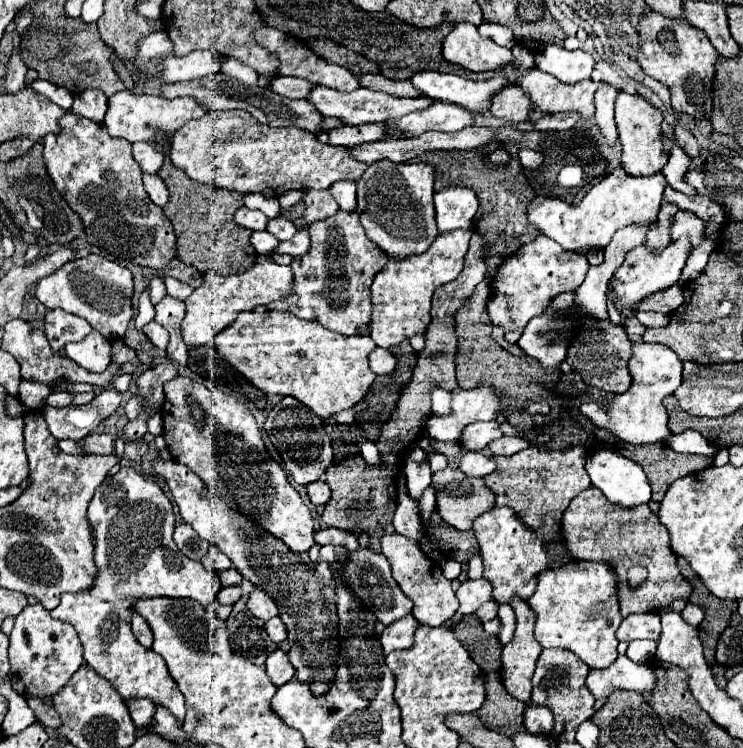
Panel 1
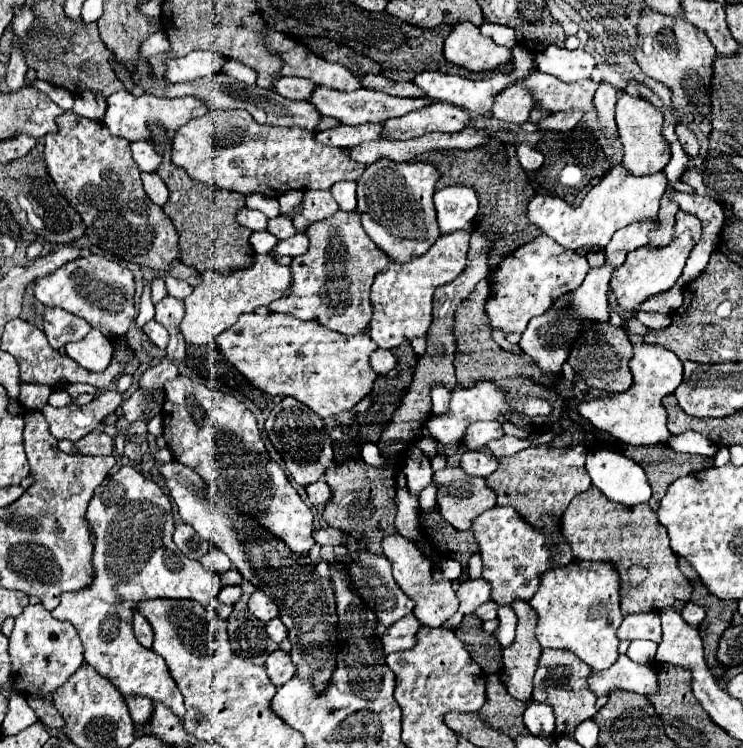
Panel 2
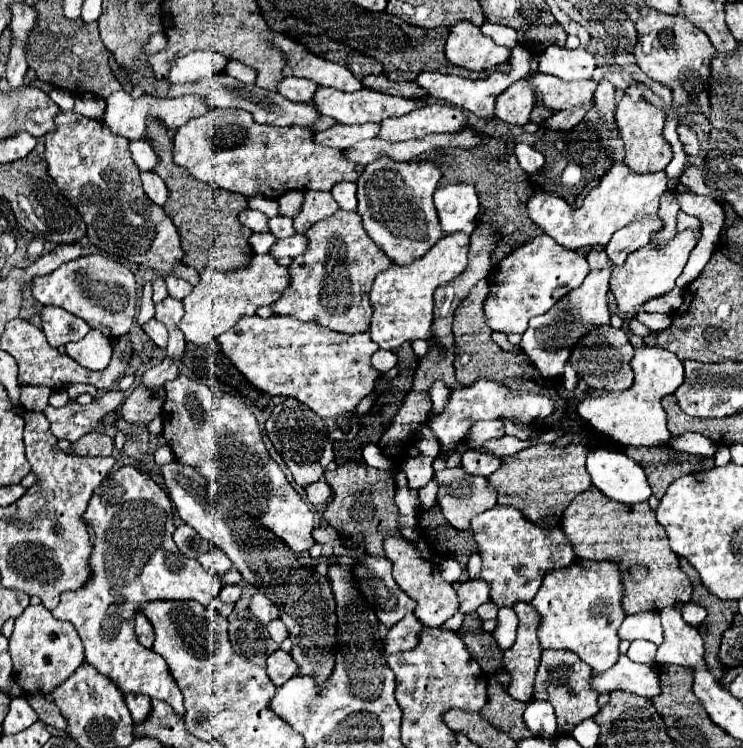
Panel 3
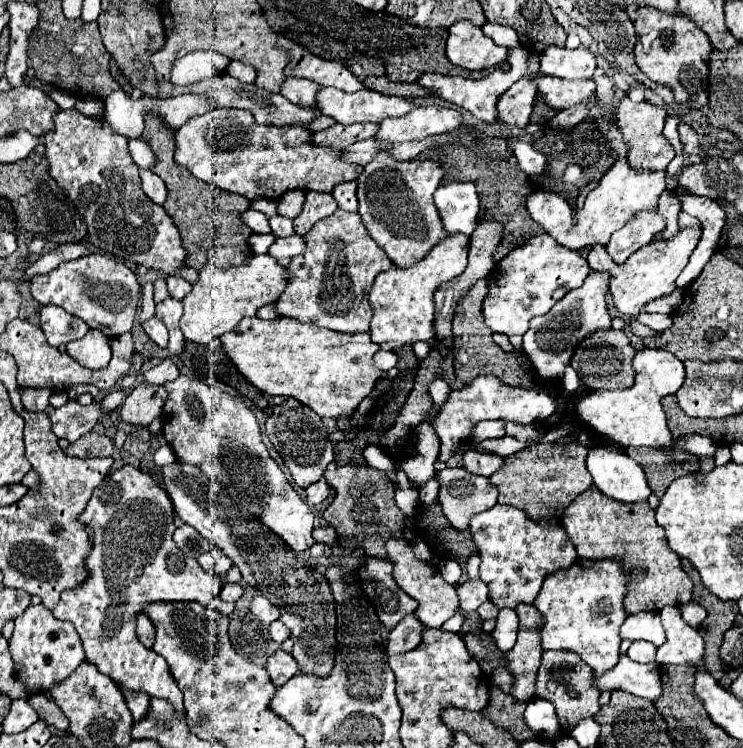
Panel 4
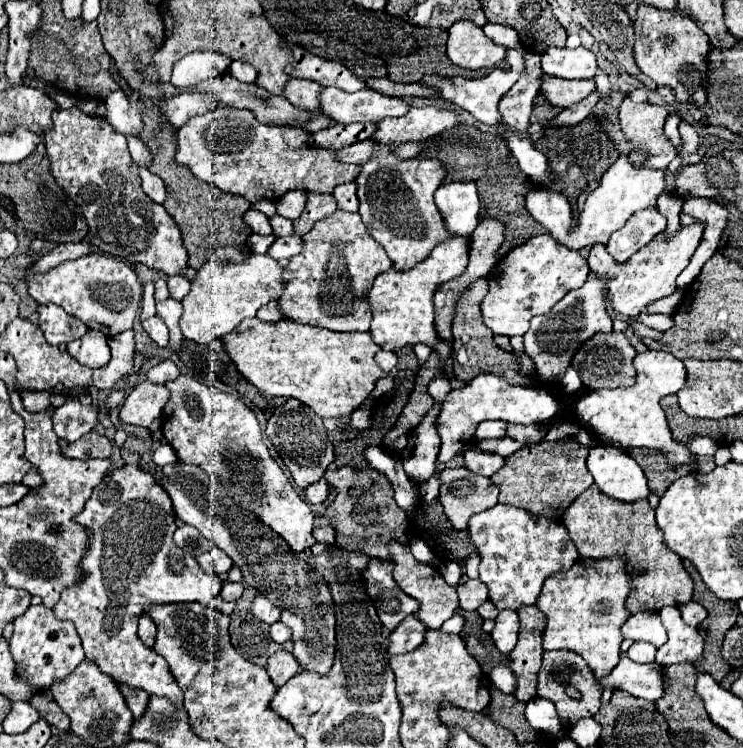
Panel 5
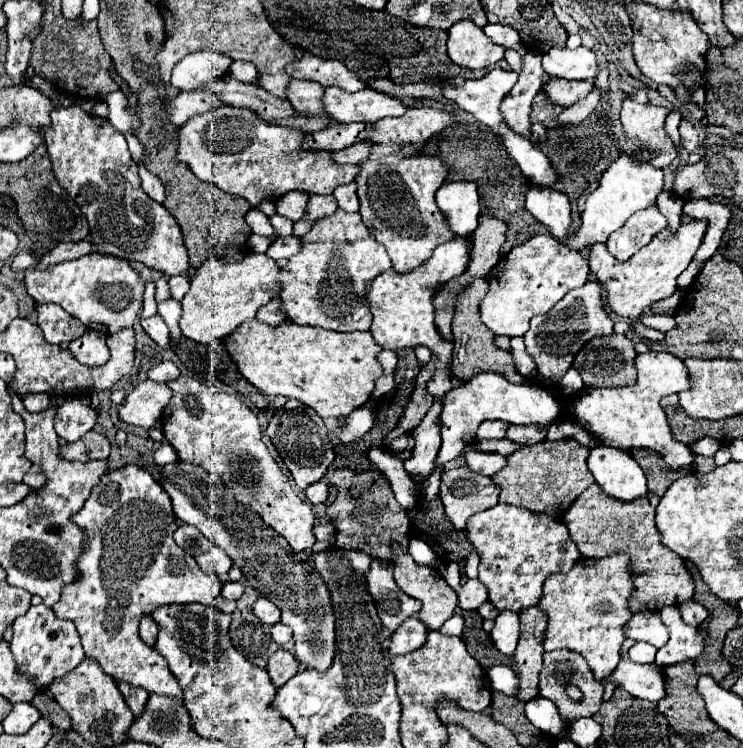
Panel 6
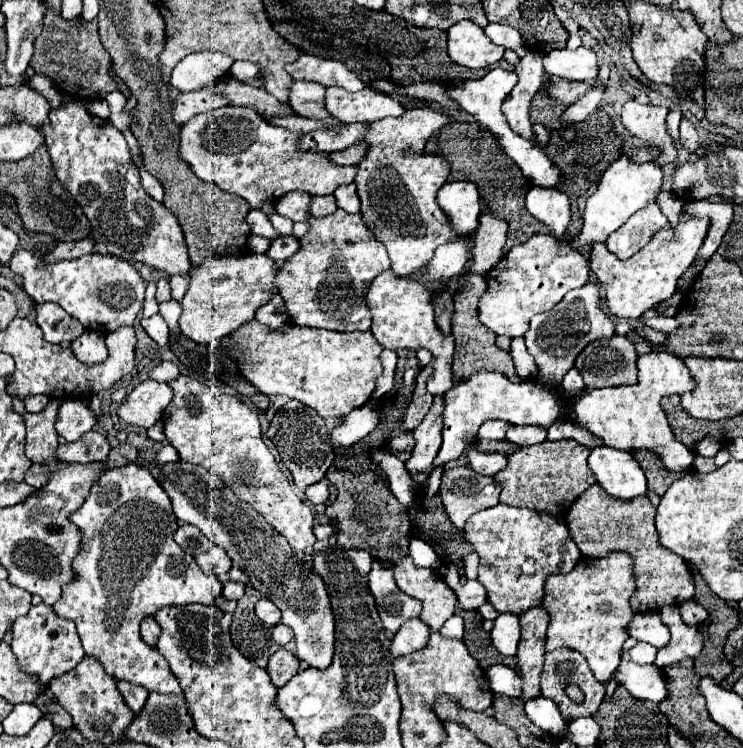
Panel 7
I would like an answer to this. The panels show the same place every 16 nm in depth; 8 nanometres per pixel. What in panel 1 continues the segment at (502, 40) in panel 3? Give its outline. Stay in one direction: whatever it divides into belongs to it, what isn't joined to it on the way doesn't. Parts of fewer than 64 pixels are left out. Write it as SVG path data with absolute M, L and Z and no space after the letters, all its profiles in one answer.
M482 22L482 24L478 26L478 32L480 32L480 36L484 36L484 38L492 38L498 46L512 48L512 46L516 44L512 30L504 28L504 26L500 26L500 24L488 24L488 22Z

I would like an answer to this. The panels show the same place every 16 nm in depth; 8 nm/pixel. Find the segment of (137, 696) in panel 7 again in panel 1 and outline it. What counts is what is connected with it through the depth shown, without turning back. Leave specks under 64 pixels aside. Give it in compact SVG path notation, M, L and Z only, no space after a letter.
M144 698L142 700L130 700L128 708L130 708L130 716L132 716L132 720L140 732L150 730L154 726L156 706L150 700L144 700Z

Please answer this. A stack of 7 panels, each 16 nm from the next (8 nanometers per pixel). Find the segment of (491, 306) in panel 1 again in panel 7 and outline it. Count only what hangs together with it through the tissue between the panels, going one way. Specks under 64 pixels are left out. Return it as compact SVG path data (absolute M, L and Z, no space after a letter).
M536 234L528 242L514 246L502 260L486 274L488 292L480 298L480 320L496 334L510 338L524 336L532 316L548 312L570 290L588 282L588 260L568 244L556 240L552 234Z

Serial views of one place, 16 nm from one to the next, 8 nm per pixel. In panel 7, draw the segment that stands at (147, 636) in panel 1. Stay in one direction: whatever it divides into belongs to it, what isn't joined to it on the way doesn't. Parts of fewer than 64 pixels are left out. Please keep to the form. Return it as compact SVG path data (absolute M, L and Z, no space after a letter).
M152 616L144 618L142 624L140 624L140 636L142 636L142 640L144 640L148 646L154 646L156 640L158 640L158 634L160 634L158 622L156 622Z

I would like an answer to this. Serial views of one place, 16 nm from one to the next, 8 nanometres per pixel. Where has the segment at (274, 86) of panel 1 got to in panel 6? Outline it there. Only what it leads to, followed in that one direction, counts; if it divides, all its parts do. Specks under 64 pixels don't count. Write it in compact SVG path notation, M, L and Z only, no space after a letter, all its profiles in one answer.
M290 80L286 86L286 98L288 102L298 110L306 112L310 116L326 116L322 110L322 92L324 88L316 82L308 80Z

